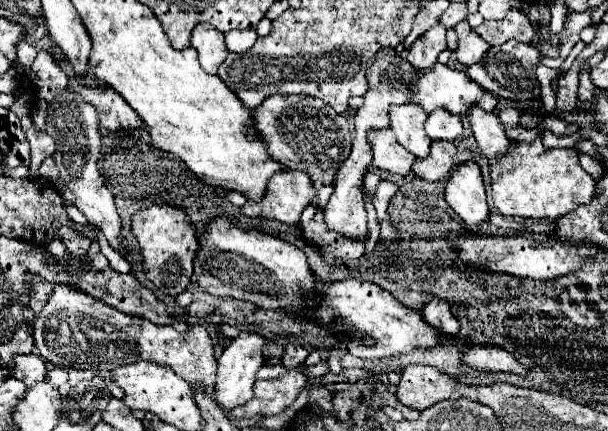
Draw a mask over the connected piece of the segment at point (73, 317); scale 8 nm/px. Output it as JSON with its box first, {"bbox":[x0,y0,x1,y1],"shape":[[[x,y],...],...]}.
{"bbox":[34,285,216,395],"shape":[[[56,285],[48,305],[36,317],[34,347],[40,357],[60,367],[90,369],[98,375],[102,375],[102,371],[106,375],[106,371],[142,359],[158,365],[168,365],[174,369],[176,375],[180,375],[188,383],[204,381],[208,387],[208,395],[214,395],[216,359],[214,359],[214,343],[206,327],[192,325],[186,333],[178,333],[174,327],[154,325],[148,319],[122,313],[66,285]]]}

